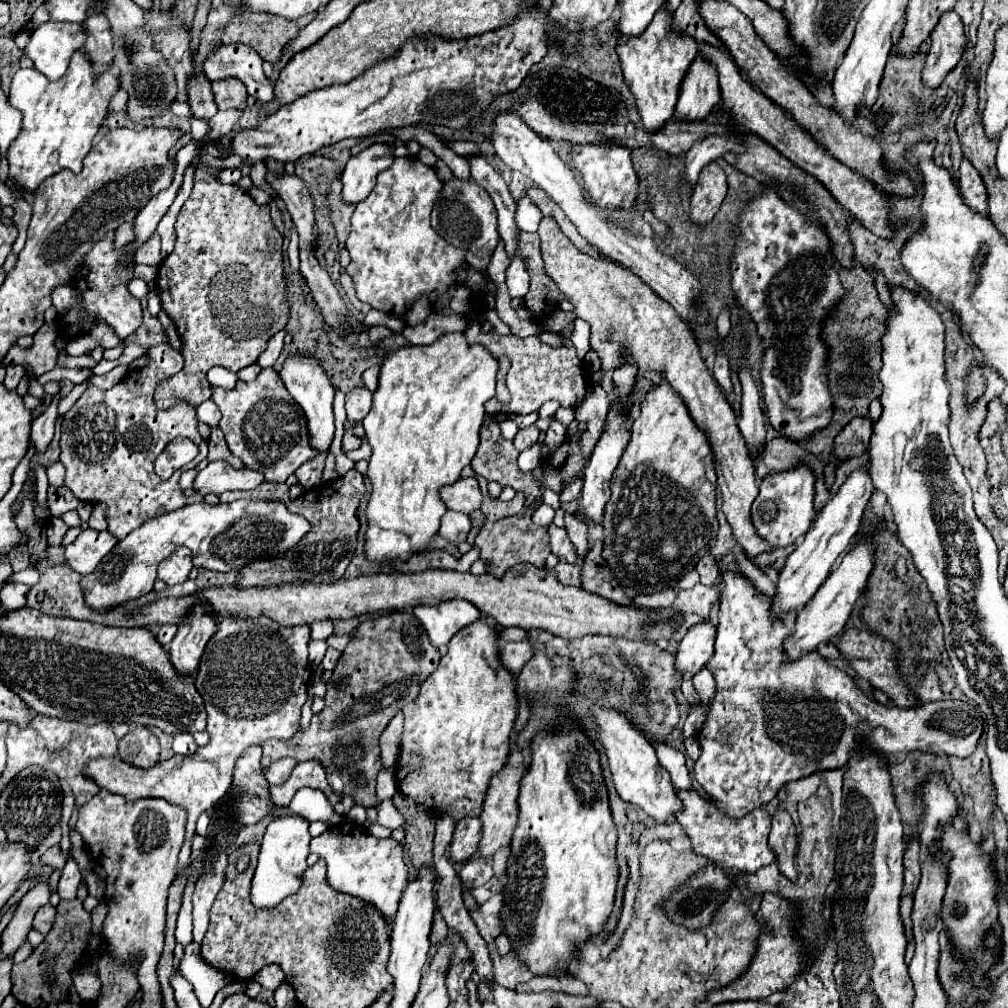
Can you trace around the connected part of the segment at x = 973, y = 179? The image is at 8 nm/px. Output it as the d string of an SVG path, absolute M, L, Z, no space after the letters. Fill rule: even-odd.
M967 159L961 161L959 191L961 191L965 205L969 205L971 209L975 209L975 211L987 209L987 191L985 191L983 179L981 179L979 171Z

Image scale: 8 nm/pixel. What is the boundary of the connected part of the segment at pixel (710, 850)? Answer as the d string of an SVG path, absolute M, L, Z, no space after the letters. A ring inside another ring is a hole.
M677 791L677 795L685 803L685 809L677 813L677 821L689 835L695 853L715 861L717 865L729 871L741 871L741 873L755 873L757 869L771 865L775 861L775 853L773 849L769 849L767 843L767 835L771 829L771 819L767 811L753 809L749 817L733 821L731 817L725 817L725 813L721 813L721 809L717 809L709 799L699 797L695 791Z

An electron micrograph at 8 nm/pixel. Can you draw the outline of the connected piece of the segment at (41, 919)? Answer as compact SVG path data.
M43 905L43 907L35 913L33 929L39 931L41 935L47 935L47 931L49 931L51 925L53 925L53 919L55 919L55 907L51 907L51 905Z

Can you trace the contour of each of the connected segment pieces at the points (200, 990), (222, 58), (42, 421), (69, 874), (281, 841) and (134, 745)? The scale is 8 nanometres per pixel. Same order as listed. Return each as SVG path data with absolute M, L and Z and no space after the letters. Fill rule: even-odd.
M195 943L185 947L185 957L179 965L179 973L193 985L195 995L203 1003L203 1007L209 1007L213 1003L217 991L223 989L225 985L229 985L229 981L233 979L223 969L209 965L199 955L199 947Z
M235 43L235 45L223 45L223 47L219 47L219 51L213 57L207 57L205 71L207 71L209 81L225 79L225 77L239 77L245 83L249 95L253 95L257 101L269 103L275 99L275 79L265 77L261 63L263 63L263 59L255 51L251 51L249 47L245 47L241 43Z
M53 395L53 399L49 401L45 413L41 417L37 417L31 425L31 439L37 447L37 453L45 451L47 445L51 443L53 439L53 433L55 433L55 419L57 419L57 405L61 401L61 395Z
M69 857L67 865L63 867L63 875L59 879L59 887L57 887L57 893L61 899L75 899L75 893L77 893L77 887L81 883L81 871L77 867L77 863Z
M277 817L269 823L265 837L261 841L259 863L251 883L251 903L257 909L273 909L285 897L297 893L303 885L303 873L307 869L309 841L311 835L307 831L309 823L301 817Z
M135 727L119 739L119 757L131 765L151 767L159 761L159 741L147 727Z

